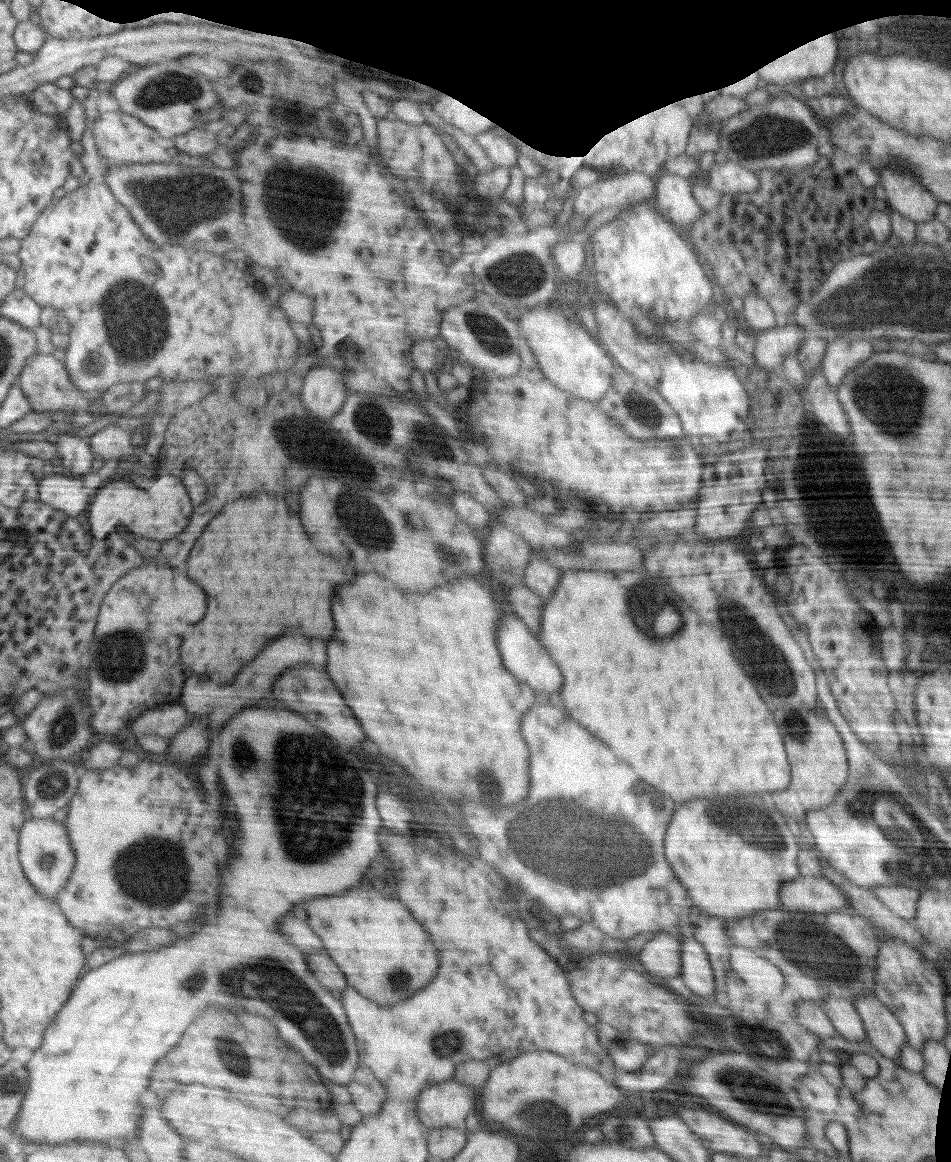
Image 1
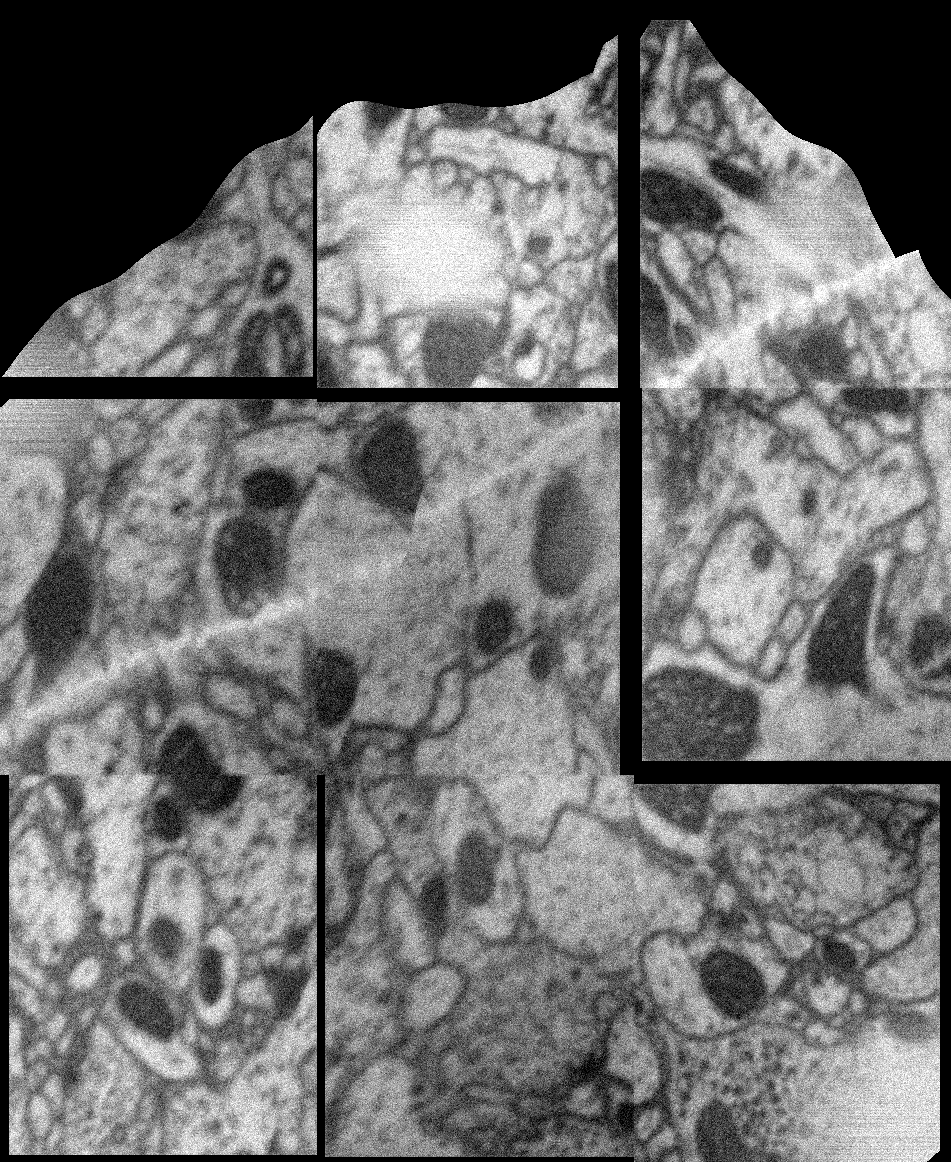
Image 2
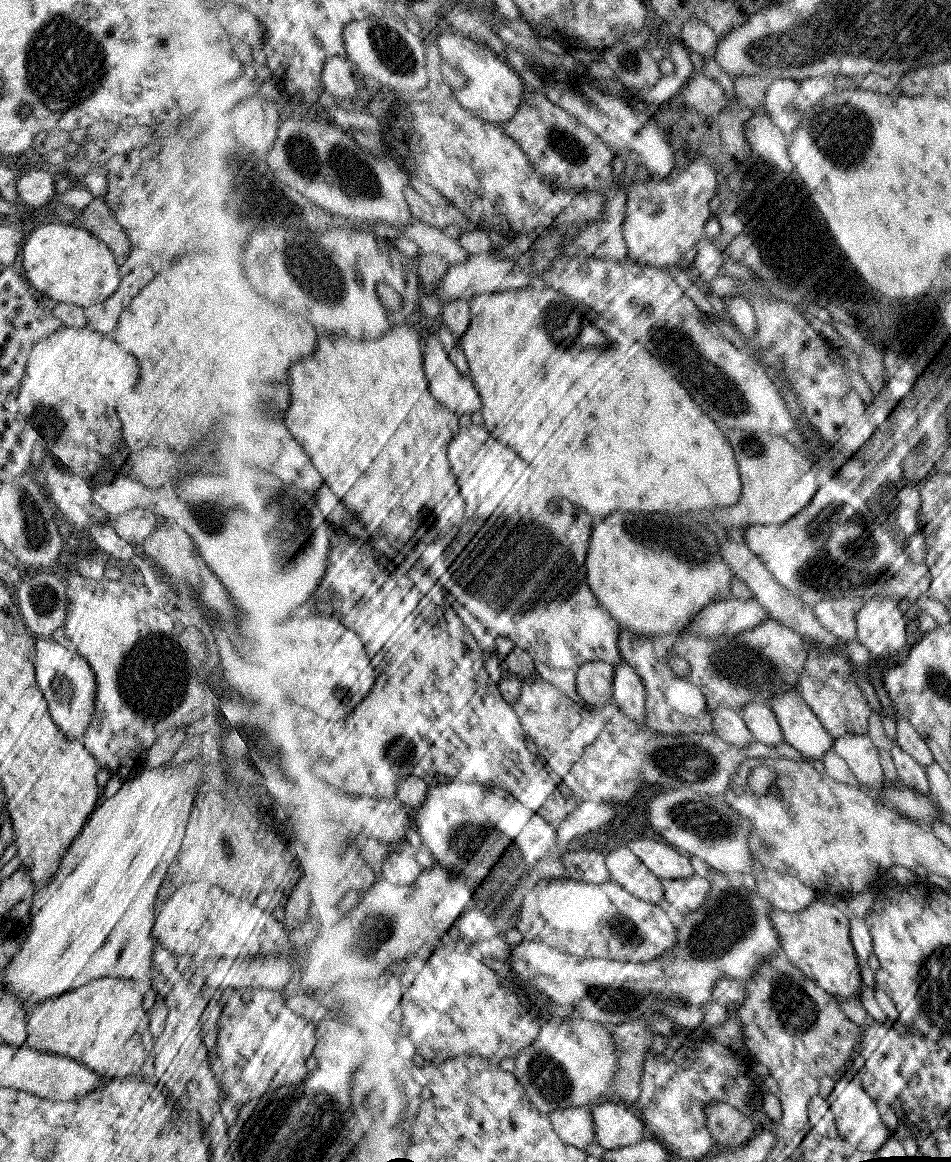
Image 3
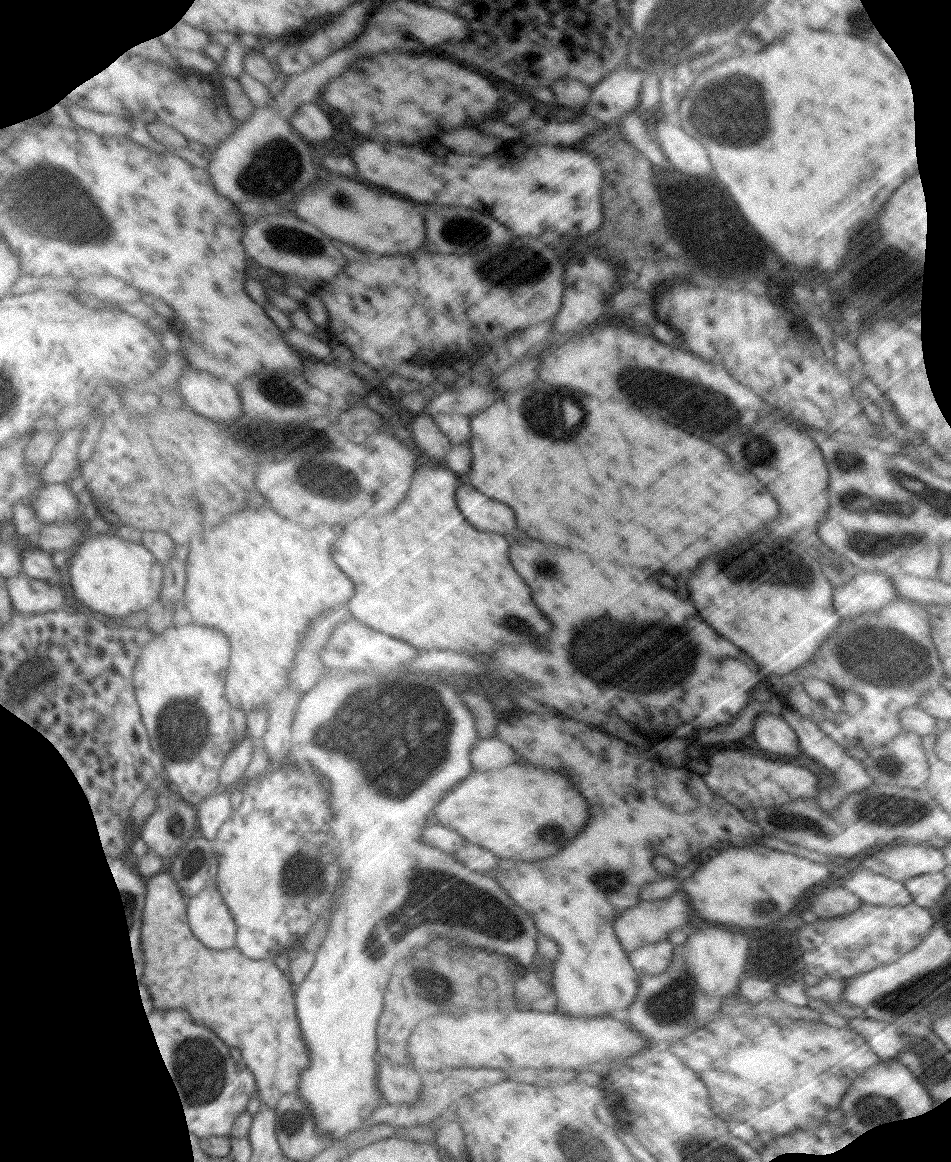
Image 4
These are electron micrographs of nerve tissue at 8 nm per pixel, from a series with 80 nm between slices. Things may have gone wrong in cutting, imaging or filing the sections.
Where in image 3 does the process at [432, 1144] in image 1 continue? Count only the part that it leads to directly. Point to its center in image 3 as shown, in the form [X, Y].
[401, 870]

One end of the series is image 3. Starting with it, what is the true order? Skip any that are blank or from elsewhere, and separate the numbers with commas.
3, 1, 4, 2

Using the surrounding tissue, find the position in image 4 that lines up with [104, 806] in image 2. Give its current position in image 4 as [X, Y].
[494, 174]

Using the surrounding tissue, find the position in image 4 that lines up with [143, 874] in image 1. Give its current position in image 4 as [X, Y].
[293, 883]

